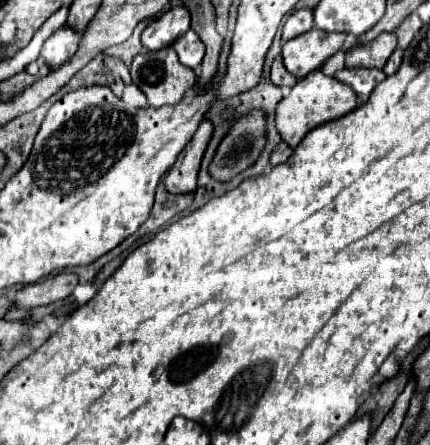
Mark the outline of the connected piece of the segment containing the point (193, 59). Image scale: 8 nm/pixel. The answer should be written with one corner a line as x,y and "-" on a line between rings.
192,29
188,33
184,33
182,37
178,37
178,41
174,41
172,47
178,53
178,59
182,65
186,65
190,69
200,67
202,57
204,57
204,43

